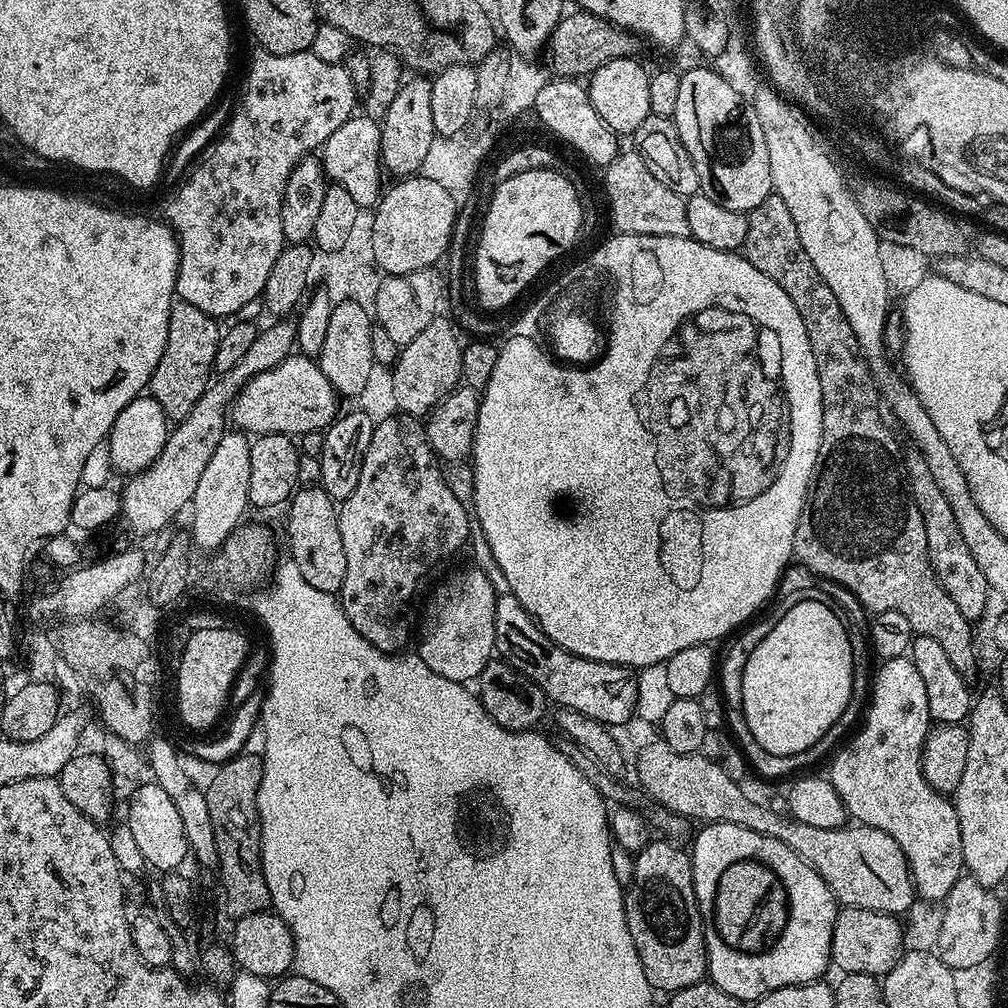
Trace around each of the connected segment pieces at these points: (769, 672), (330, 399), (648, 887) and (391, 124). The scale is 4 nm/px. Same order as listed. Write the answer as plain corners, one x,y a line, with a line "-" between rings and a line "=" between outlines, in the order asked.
817,598
798,603
784,611
782,618
774,622
774,630
758,642
754,654
746,658
746,670
742,670
742,710
744,721
758,746
770,750
770,754
796,752
804,744
812,744
824,728
834,726
850,702
852,678
852,638
849,629
844,629
840,616
831,603
=
293,354
287,356
278,366
250,378
250,382
244,384
232,404
230,420
239,431
253,437
286,434
299,438
308,432
318,432
327,428
337,418
336,399
338,399
337,390
334,386
330,386
326,374
322,374
319,363
313,357
=
653,839
644,849
634,856
634,878
627,885
624,893
624,909
626,910
626,922
630,926
630,938
634,938
634,950
638,950
638,958
642,958
642,970
646,970
646,978
650,986
657,993
671,994
682,990
686,986
694,986
701,983
708,974
708,955
706,954
706,942
704,941
704,919
700,917
700,907
694,894
694,882
692,881
692,857
687,851
684,852
676,844
668,840
=
428,78
405,79
398,90
398,98
386,110
380,124
380,163
383,171
392,178
407,178
419,173
430,144
437,137
434,117
430,115
430,90
432,81

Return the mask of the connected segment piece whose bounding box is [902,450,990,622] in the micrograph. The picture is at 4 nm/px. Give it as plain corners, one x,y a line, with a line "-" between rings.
912,450
903,457
902,467
906,473
908,495
918,506
922,514
922,522
926,526
926,542
932,568
936,572
938,582
946,594
950,594
954,606
962,610
969,622
985,615
985,607
990,597
990,589
982,570
978,570
978,562
974,562
974,554
970,554
970,546
962,539
958,530
958,522
954,522
954,510
946,503
942,490
938,490
934,477
930,474
930,466
920,457
919,452

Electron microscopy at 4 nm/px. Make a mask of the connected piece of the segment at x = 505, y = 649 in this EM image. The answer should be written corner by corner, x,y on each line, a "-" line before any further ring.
512,592
497,596
494,606
494,638
496,639
495,655
506,661
510,666
517,668
530,682
534,682
546,695
553,705
561,709
573,708
578,714
586,714
598,722
609,726
624,724
628,719
636,716
636,699
638,686
636,672
631,668
623,668
621,664
607,664
594,662
590,658
582,658
578,654
570,654
570,650
562,650
545,632
534,622
534,618
518,602

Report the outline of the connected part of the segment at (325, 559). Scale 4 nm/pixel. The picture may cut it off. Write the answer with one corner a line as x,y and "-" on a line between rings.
319,486
297,487
287,505
288,511
288,548
290,558
298,566
298,574
314,586
333,594
339,593
342,582
346,582
346,550
342,550
342,534
345,529
340,525
336,513
337,501
331,500

